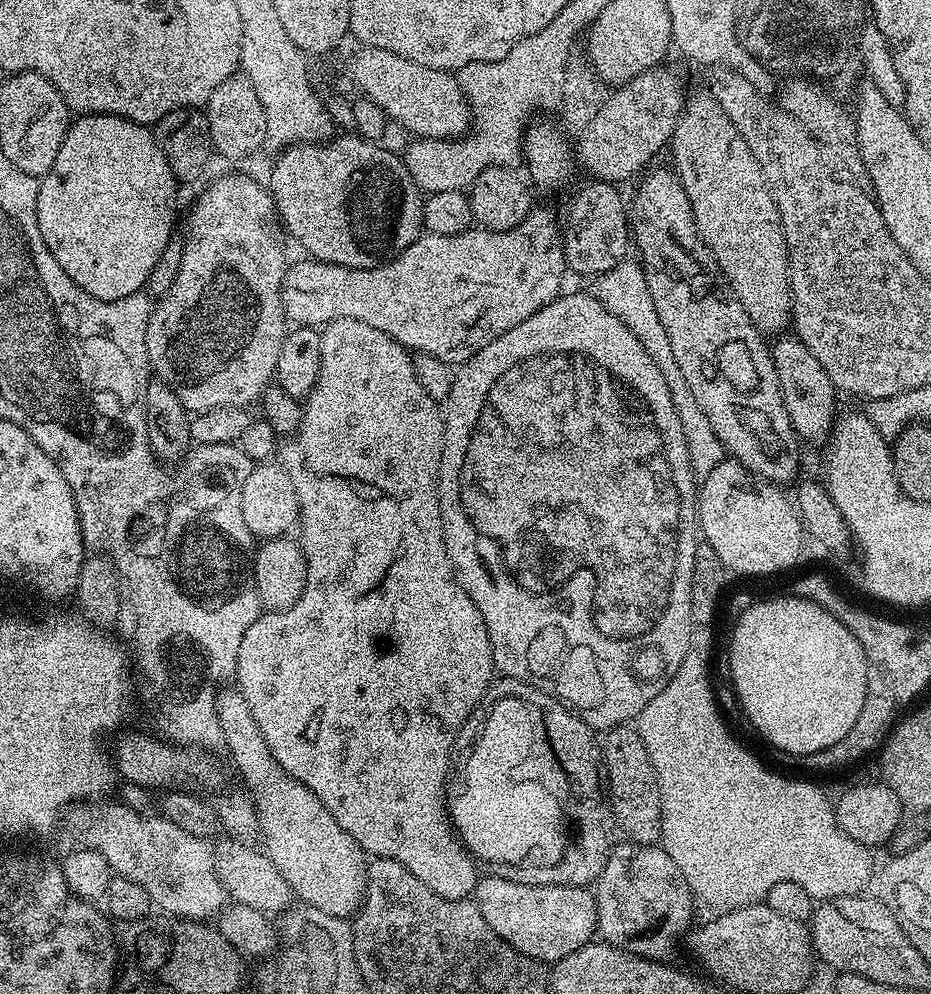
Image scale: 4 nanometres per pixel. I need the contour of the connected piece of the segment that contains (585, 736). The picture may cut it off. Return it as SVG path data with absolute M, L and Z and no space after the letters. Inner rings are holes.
M509 679L508 684L497 683L491 689L492 700L503 696L522 698L523 701L532 700L539 703L539 709L544 708L545 719L548 722L549 735L552 744L559 753L560 760L565 768L572 772L576 784L576 813L573 826L575 832L568 842L565 857L562 858L554 869L554 880L557 884L575 884L577 886L591 885L600 877L606 866L606 858L614 847L612 832L614 833L613 815L609 801L606 799L605 789L602 787L602 752L598 747L598 740L594 737L593 729L588 727L585 720L580 719L566 704L561 704L555 696L549 694L543 687L531 682L521 682ZM497 687L497 688L496 688Z

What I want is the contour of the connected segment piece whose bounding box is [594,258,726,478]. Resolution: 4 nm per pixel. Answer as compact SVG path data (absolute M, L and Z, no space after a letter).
M625 258L615 264L608 272L595 277L594 295L603 304L605 310L614 314L626 327L640 339L640 344L650 354L652 363L659 368L662 378L672 395L678 418L682 422L684 437L688 443L688 453L692 459L692 470L697 477L703 478L725 459L726 453L720 444L718 434L714 434L714 426L710 426L710 418L698 406L690 386L686 386L686 378L682 378L682 370L678 370L678 362L674 358L674 350L670 350L670 338L666 338L666 330L662 330L662 322L658 318L658 310L654 310L654 298L650 298L650 286L646 286L643 267L639 263Z

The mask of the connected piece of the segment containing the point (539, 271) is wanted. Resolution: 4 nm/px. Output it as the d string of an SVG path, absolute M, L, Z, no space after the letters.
M529 212L528 217L518 226L514 226L505 232L490 232L487 230L469 230L457 236L433 236L431 234L421 235L408 248L391 257L390 262L378 265L377 268L347 268L341 264L328 264L324 260L304 258L301 264L296 264L284 273L284 281L279 286L280 306L284 309L285 317L296 326L323 326L332 320L340 318L354 318L358 322L366 322L366 326L374 326L374 330L382 330L390 338L403 344L405 349L425 352L434 357L435 360L446 362L449 366L459 366L469 360L478 350L485 348L490 342L494 342L502 334L514 330L526 318L538 314L551 300L561 295L560 283L564 280L566 265L564 262L564 237L562 231L553 227L548 216L544 212Z

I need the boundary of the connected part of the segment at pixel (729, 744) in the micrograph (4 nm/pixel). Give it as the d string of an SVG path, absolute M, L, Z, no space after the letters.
M689 650L674 678L666 682L666 690L653 698L634 721L642 746L646 746L646 754L650 754L650 762L654 762L658 774L662 798L660 844L674 858L674 866L682 870L682 878L686 878L693 897L721 913L759 904L779 884L797 884L816 902L863 893L868 879L874 876L873 853L862 842L854 842L838 826L833 801L828 801L827 794L818 785L771 772L732 737L716 709L711 688L707 654Z

